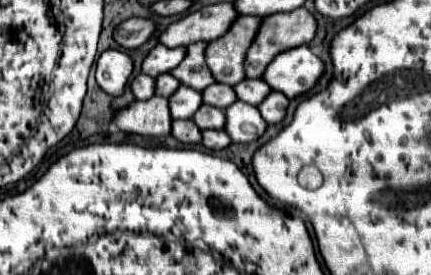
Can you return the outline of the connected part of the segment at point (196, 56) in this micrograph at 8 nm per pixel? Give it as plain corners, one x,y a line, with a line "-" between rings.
207,42
191,44
185,60
175,70
171,70
169,74
175,76
177,80
181,80
181,84
191,86
199,92
205,90
207,86
211,86
215,82
215,78
211,76
211,70
205,66
205,60
203,60
205,48
207,48

